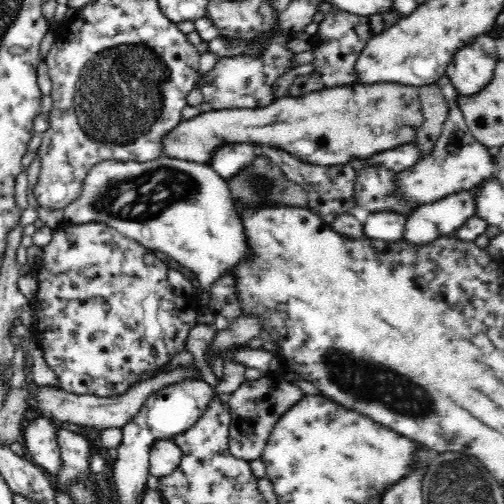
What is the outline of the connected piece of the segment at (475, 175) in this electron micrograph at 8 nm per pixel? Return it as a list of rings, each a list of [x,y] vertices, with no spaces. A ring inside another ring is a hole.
[[[444,76],[440,78],[438,87],[440,87],[440,93],[444,95],[444,101],[446,101],[448,109],[442,134],[428,156],[420,159],[414,166],[397,173],[398,180],[395,182],[394,193],[399,198],[403,198],[403,202],[418,207],[438,202],[438,200],[462,190],[470,191],[480,180],[494,177],[496,173],[496,164],[490,157],[488,147],[474,138],[472,131],[464,120],[460,105],[457,104],[459,97],[454,91],[454,87],[452,87],[452,83]]]

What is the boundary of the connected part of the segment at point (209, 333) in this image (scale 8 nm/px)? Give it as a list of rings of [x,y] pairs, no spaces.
[[[199,323],[188,333],[186,338],[186,349],[192,353],[194,365],[200,369],[202,380],[208,382],[212,387],[216,387],[219,381],[216,379],[208,361],[204,360],[204,353],[213,342],[218,330],[214,324]]]

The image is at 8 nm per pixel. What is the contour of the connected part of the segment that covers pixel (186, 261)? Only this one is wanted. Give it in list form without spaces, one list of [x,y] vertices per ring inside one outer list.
[[[160,156],[148,162],[120,162],[118,159],[98,162],[96,166],[88,171],[83,182],[82,191],[80,192],[80,198],[76,198],[72,204],[65,206],[63,216],[76,225],[86,224],[85,222],[105,222],[105,224],[116,228],[121,234],[124,234],[124,237],[130,237],[132,240],[138,241],[142,246],[164,252],[166,256],[172,258],[172,260],[176,260],[179,265],[187,268],[187,270],[198,279],[203,288],[210,288],[211,284],[214,284],[214,282],[220,280],[220,278],[232,275],[234,268],[240,266],[240,262],[244,262],[249,256],[248,240],[245,240],[245,227],[241,220],[241,210],[238,208],[238,205],[231,195],[227,179],[220,176],[207,163],[188,162],[164,156]]]

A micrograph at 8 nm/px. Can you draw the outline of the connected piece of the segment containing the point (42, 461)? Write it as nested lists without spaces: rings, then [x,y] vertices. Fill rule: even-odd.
[[[45,414],[28,424],[24,436],[26,457],[51,476],[57,476],[62,468],[56,437],[58,427],[58,423]]]

